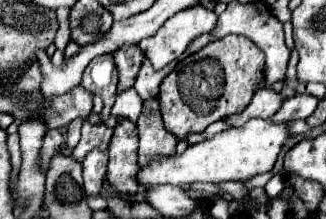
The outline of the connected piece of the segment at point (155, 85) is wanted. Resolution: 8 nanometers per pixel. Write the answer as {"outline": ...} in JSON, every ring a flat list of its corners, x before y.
{"outline":[[149,60,143,62,139,76,135,80,135,90,143,100,155,98,159,93,159,87,162,80,177,66,179,60,175,60,161,70,153,71,153,66,149,64]]}

